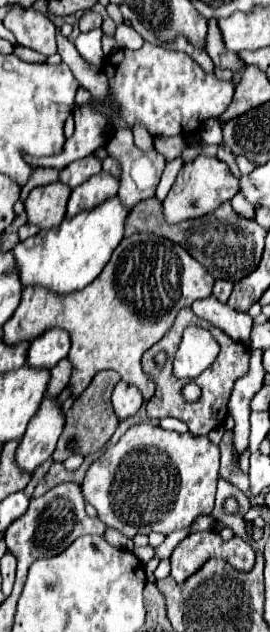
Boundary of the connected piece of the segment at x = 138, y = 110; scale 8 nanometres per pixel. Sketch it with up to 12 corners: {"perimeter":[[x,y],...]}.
{"perimeter":[[149,42],[105,70],[129,128],[195,134],[237,86]]}

